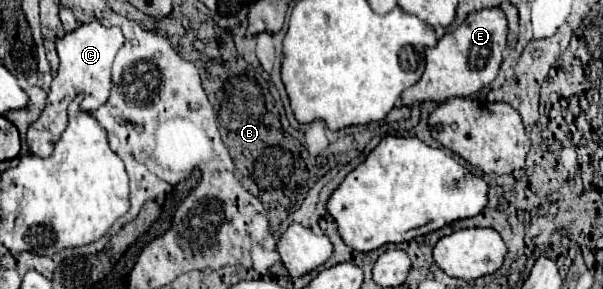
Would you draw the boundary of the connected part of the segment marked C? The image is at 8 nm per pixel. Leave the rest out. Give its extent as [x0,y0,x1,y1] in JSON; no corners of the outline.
[26,21,124,157]

